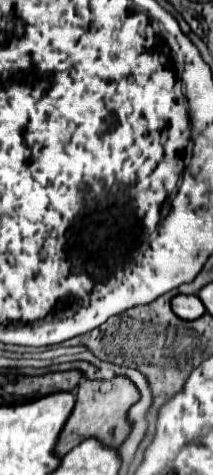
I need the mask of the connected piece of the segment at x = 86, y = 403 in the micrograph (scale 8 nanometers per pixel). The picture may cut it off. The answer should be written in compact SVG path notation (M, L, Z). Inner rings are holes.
M117 375L107 381L105 379L101 379L101 381L83 379L77 389L75 409L59 439L59 443L65 443L65 453L69 449L73 449L75 445L79 445L81 439L87 439L87 437L99 437L111 447L121 445L133 427L131 421L127 419L127 413L129 413L131 405L137 401L139 401L139 389L135 387L135 383L129 377Z

